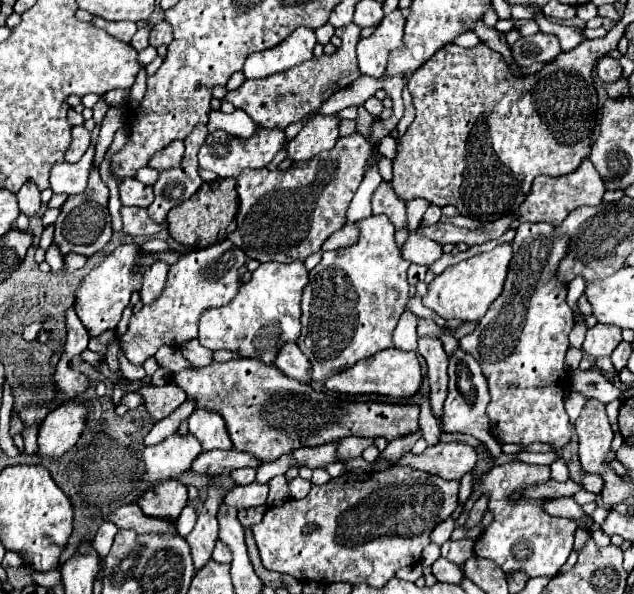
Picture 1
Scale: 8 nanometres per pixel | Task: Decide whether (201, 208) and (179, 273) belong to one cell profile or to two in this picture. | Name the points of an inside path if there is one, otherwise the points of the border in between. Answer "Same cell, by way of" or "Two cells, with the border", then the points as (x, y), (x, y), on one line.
Two cells, with the border (189, 249), (206, 248), (206, 246), (212, 246), (212, 244), (217, 244), (218, 242), (223, 242), (224, 240), (228, 239)

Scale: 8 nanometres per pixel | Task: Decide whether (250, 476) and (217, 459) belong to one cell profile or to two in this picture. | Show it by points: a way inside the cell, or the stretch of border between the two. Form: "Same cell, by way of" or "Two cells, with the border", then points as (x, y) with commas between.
Two cells, with the border (230, 475), (230, 472), (233, 472), (238, 468), (250, 467), (256, 469)

